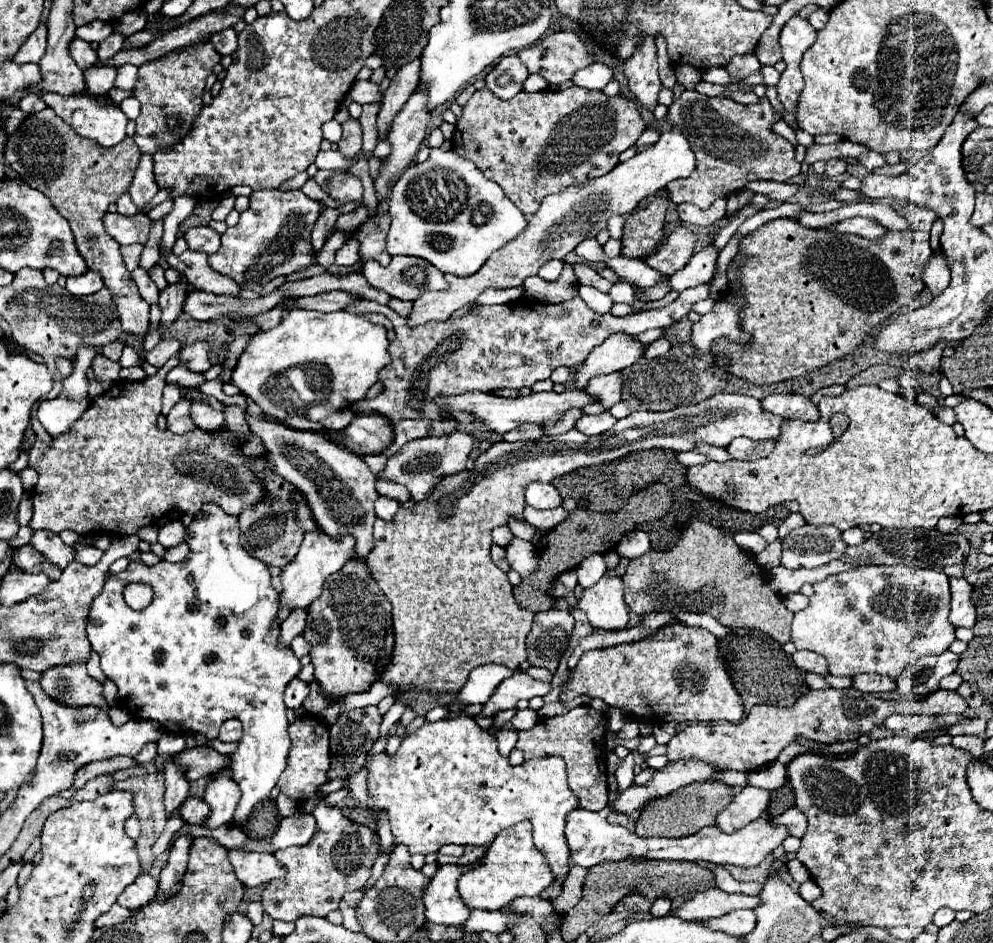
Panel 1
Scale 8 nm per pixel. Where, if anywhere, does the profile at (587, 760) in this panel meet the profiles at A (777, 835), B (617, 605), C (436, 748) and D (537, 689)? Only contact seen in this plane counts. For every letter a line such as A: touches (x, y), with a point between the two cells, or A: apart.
A: touches (591, 809)
B: apart
C: touches (566, 773)
D: apart

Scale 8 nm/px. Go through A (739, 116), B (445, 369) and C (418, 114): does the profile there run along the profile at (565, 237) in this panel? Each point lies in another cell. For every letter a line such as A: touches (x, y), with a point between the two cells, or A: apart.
A: touches (691, 152)
B: touches (426, 322)
C: apart

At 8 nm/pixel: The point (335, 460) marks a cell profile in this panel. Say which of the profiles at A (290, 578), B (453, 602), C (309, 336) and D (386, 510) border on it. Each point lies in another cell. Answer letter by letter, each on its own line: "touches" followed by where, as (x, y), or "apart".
A: touches (341, 536)
B: touches (372, 538)
C: touches (272, 419)
D: touches (374, 509)

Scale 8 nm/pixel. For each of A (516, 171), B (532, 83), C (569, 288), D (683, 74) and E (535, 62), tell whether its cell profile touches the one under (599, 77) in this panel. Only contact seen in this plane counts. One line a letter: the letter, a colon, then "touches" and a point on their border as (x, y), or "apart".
A: touches (587, 88)
B: apart
C: apart
D: apart
E: touches (582, 68)

